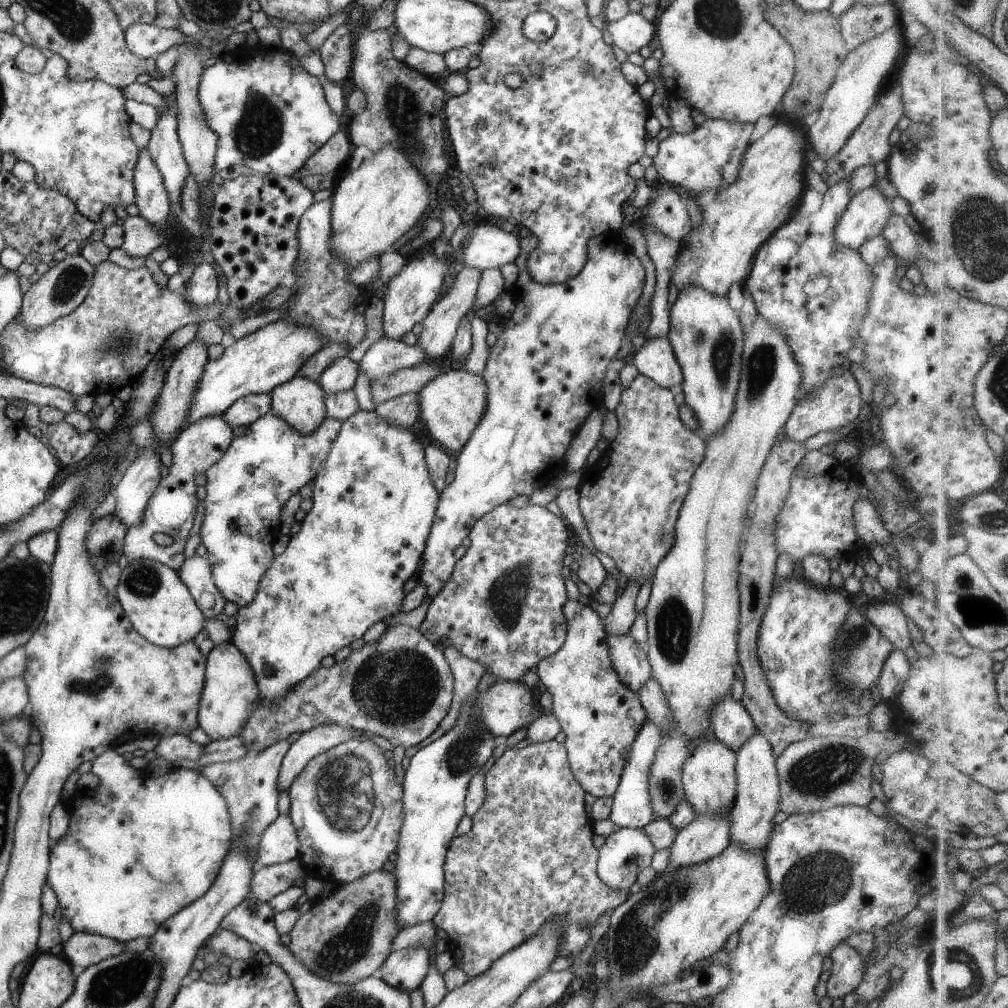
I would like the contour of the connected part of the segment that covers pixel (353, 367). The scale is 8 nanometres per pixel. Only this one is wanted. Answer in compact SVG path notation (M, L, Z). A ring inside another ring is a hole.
M346 356L328 364L317 378L319 386L327 395L351 389L358 375L358 364Z

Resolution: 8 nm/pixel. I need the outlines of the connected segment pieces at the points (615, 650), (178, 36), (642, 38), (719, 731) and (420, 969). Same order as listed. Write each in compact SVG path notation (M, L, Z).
M629 633L606 637L611 666L618 679L633 692L650 678L650 664L644 647L635 642Z
M131 23L123 34L127 48L142 59L157 56L185 40L185 35L178 28L165 29L143 23Z
M628 12L619 20L606 22L601 29L609 44L628 55L653 40L656 34L653 26L652 22L641 16L641 13Z
M729 694L714 704L710 714L710 727L715 738L734 753L756 732L746 708Z
M407 947L391 952L376 976L393 988L411 992L418 988L429 968L429 952L423 947Z

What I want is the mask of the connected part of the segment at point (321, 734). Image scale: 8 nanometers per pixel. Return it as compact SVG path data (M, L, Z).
M319 725L303 731L295 742L289 745L283 755L276 778L276 789L286 791L293 779L316 754L328 751L331 747L349 739L366 736L366 733L354 731L341 725Z

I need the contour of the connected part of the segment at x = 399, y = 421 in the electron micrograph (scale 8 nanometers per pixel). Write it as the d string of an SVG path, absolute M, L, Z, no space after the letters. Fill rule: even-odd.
M403 393L374 406L387 424L409 429L418 418L418 396L416 393Z

